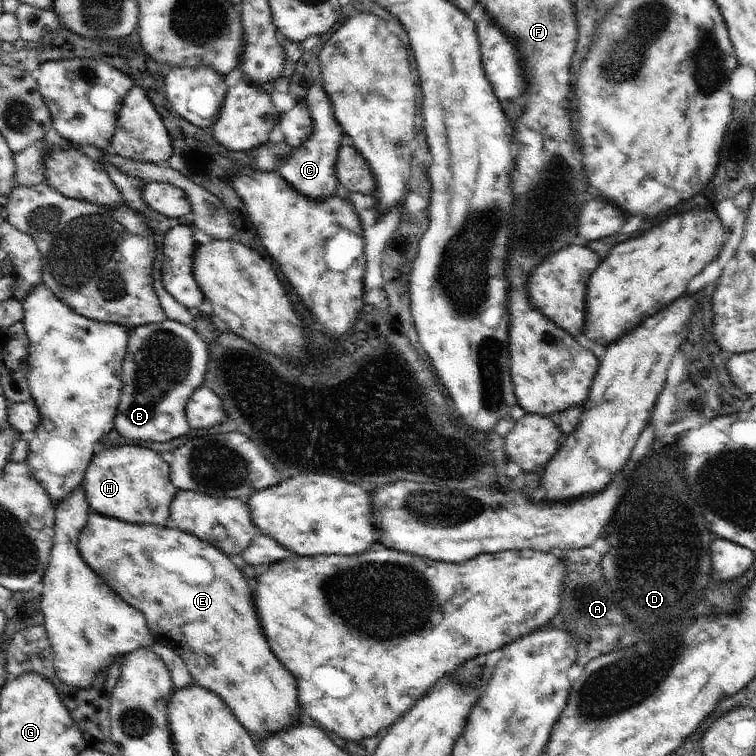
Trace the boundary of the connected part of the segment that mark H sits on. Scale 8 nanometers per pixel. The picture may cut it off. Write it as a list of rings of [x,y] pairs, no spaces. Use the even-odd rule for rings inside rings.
[[[138,445],[98,449],[84,475],[84,492],[95,513],[130,524],[170,525],[170,504],[178,489],[170,478],[168,457]]]

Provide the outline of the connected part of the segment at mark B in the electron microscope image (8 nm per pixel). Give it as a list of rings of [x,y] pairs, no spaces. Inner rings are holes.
[[[167,318],[131,331],[122,361],[124,386],[114,419],[114,428],[120,436],[157,443],[186,436],[191,429],[186,418],[186,404],[196,389],[204,385],[209,356],[206,342],[191,325]]]

